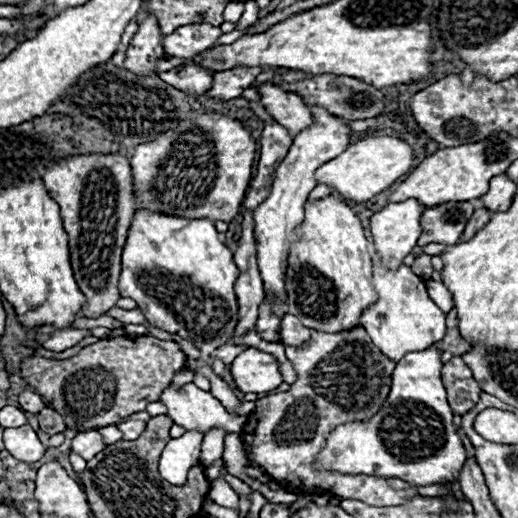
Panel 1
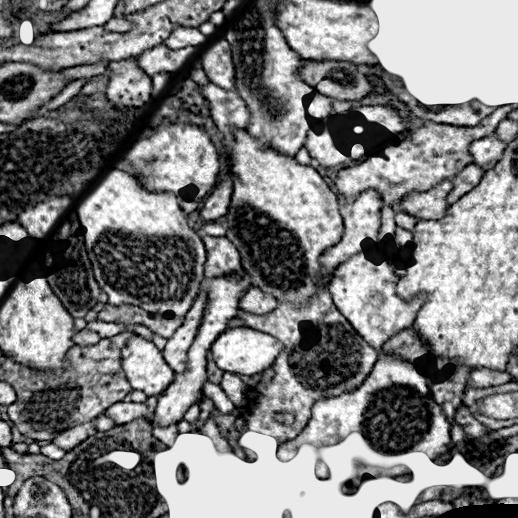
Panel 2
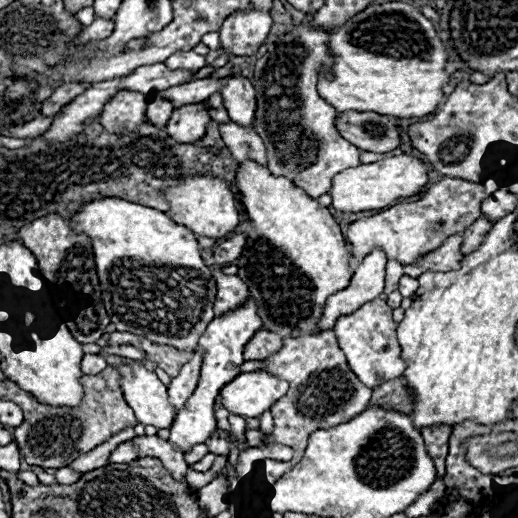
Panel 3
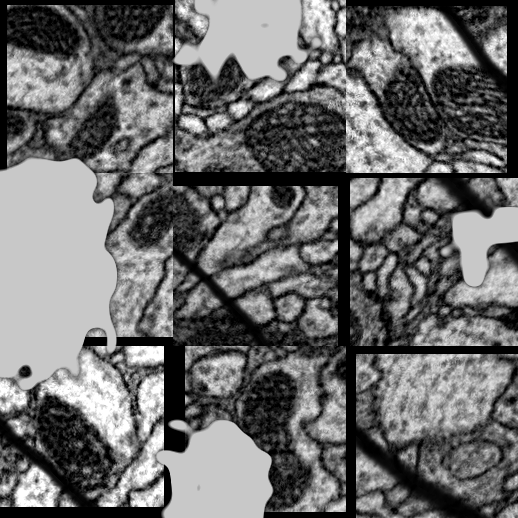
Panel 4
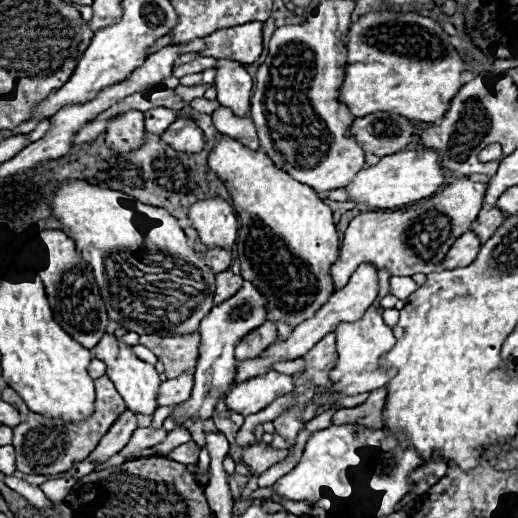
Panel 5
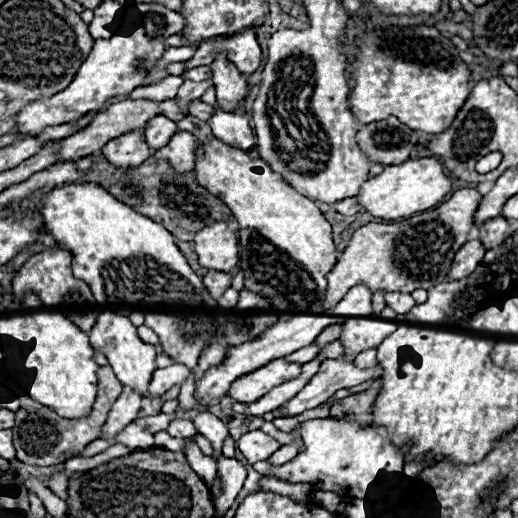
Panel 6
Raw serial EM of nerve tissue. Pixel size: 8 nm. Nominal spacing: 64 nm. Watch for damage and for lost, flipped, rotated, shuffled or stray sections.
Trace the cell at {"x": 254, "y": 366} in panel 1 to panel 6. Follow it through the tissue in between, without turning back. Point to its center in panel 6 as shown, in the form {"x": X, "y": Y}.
{"x": 248, "y": 390}

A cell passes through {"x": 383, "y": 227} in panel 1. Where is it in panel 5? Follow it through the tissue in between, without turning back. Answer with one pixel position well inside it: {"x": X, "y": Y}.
{"x": 348, "y": 304}

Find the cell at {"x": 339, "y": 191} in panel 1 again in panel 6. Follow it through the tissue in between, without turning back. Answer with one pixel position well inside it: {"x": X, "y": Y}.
{"x": 419, "y": 184}

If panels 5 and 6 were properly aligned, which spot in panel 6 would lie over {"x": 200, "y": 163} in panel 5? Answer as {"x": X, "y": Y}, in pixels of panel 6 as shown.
{"x": 200, "y": 177}

